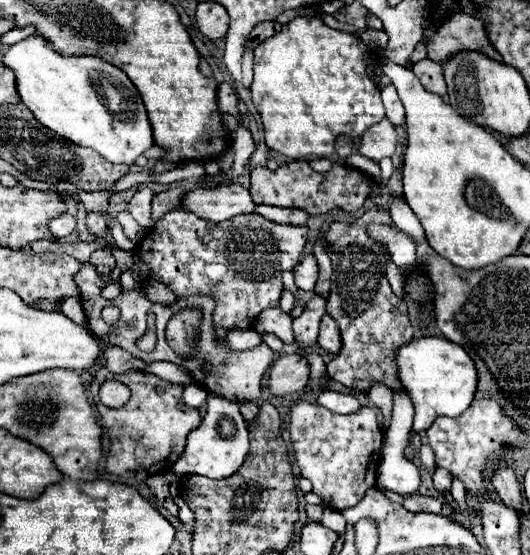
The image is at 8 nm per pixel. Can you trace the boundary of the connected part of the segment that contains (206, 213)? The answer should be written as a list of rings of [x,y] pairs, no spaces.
[[[236,183],[220,185],[216,189],[196,187],[184,195],[180,205],[196,217],[212,223],[220,223],[242,213],[252,213],[256,209],[256,203],[250,199],[250,191]]]

